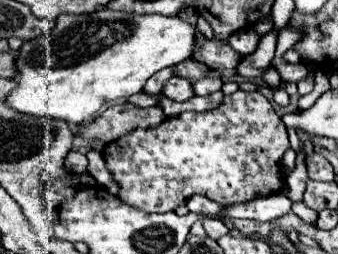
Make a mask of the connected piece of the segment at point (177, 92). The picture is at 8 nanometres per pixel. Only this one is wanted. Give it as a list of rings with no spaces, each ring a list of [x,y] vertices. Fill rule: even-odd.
[[[172,77],[170,81],[166,81],[162,87],[162,93],[174,101],[186,101],[194,95],[192,83],[188,79],[182,79],[182,77]]]

